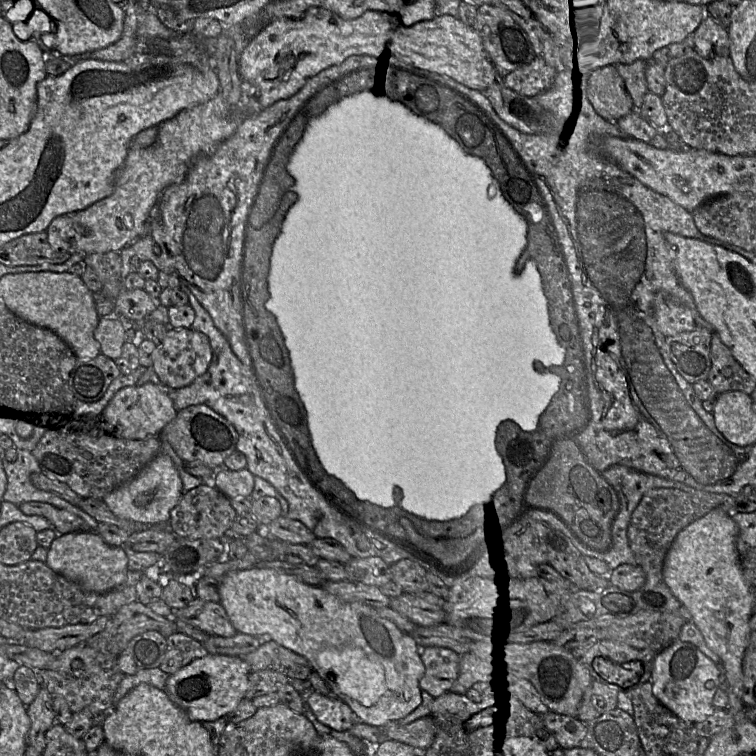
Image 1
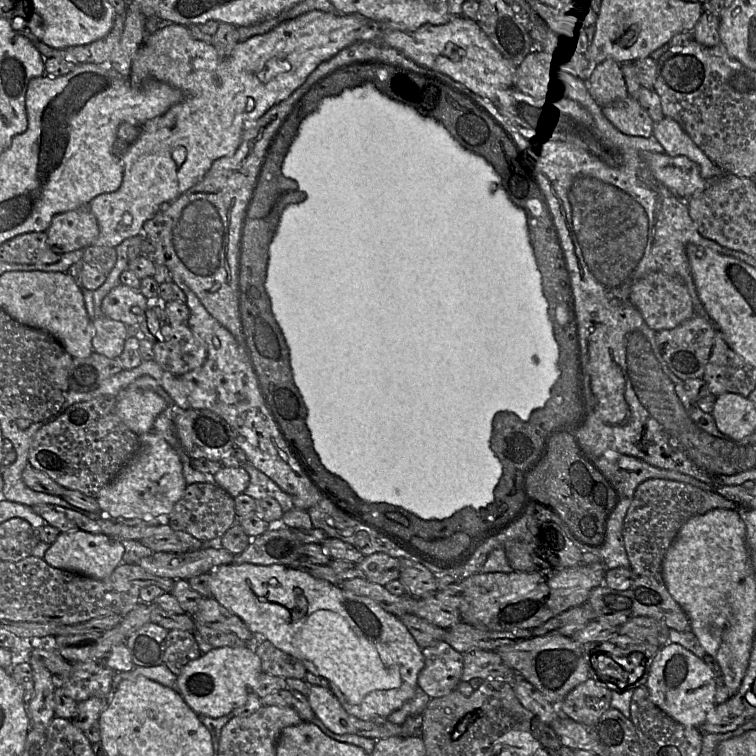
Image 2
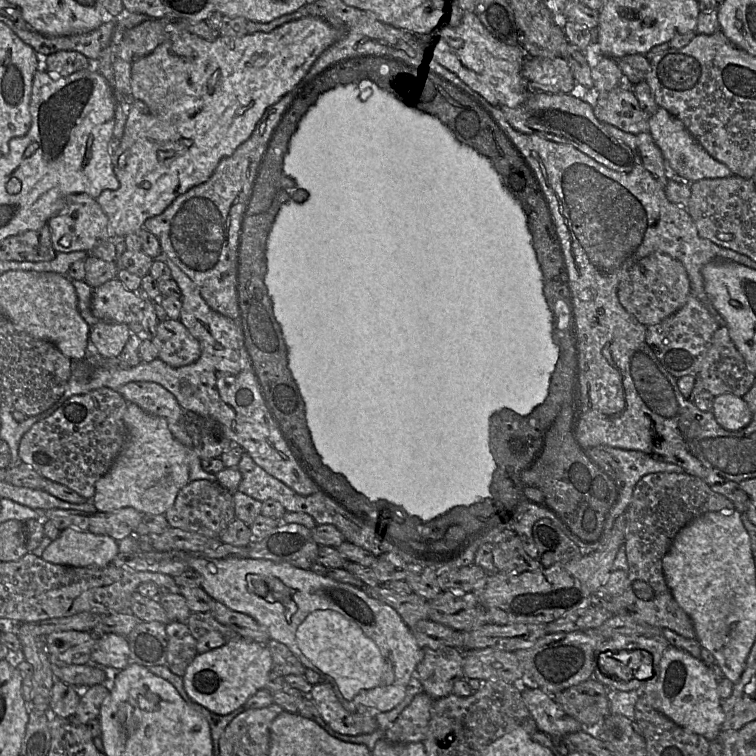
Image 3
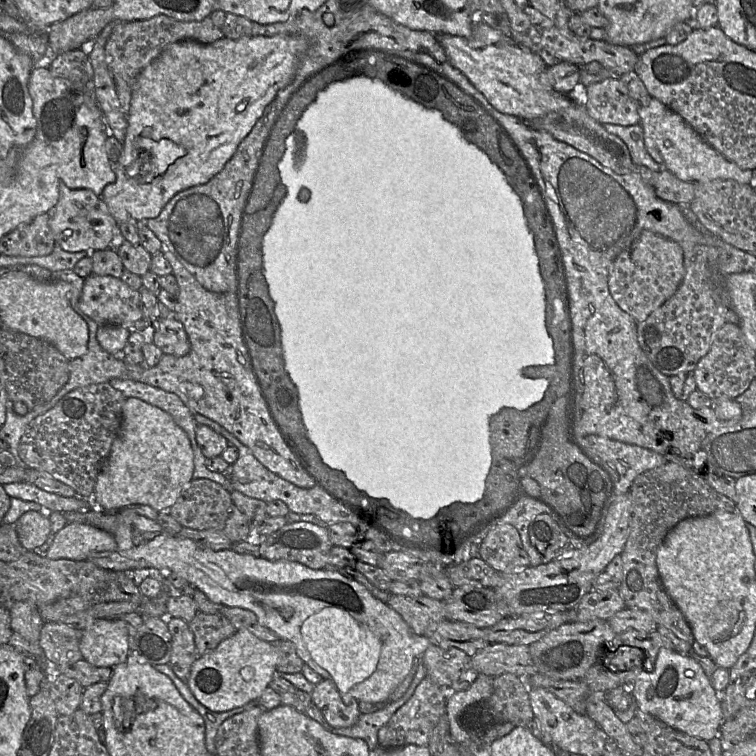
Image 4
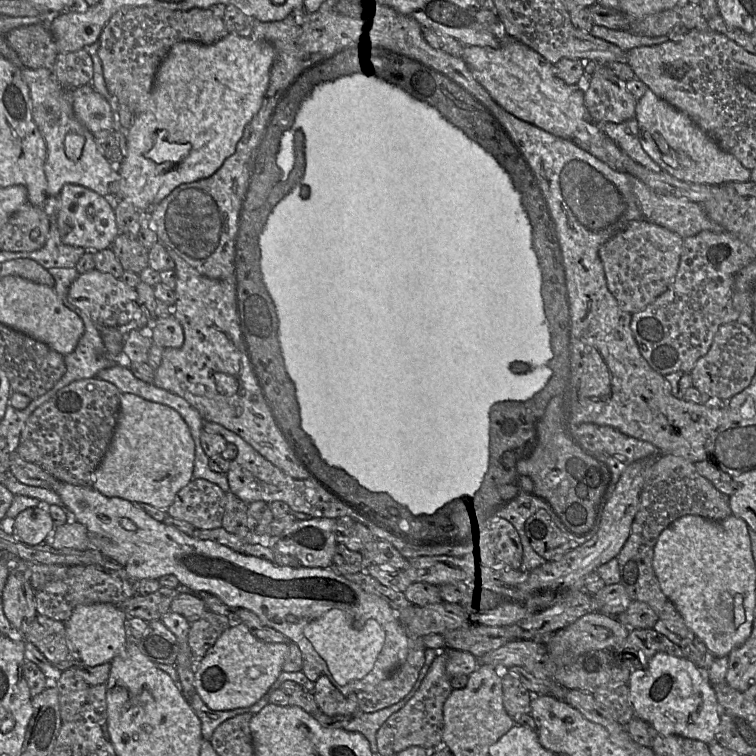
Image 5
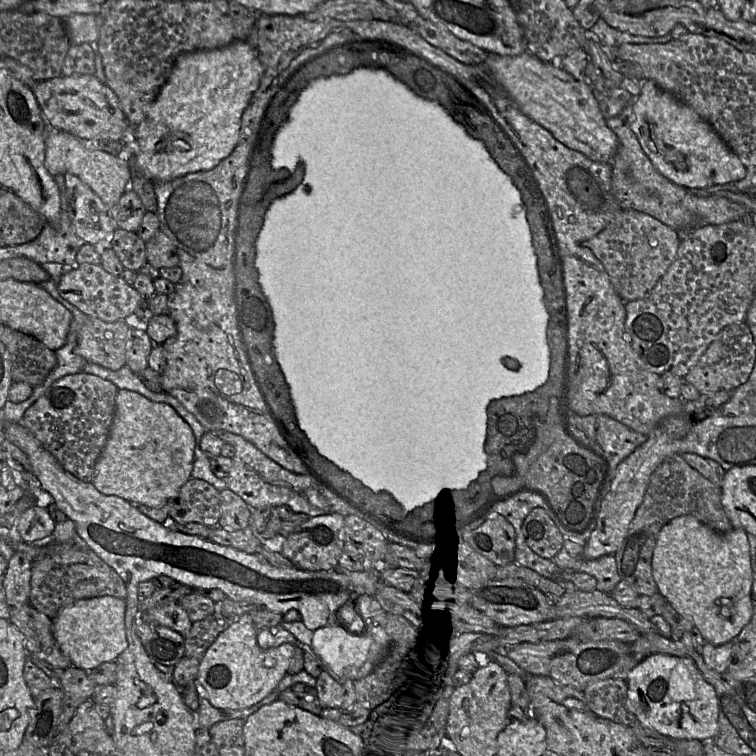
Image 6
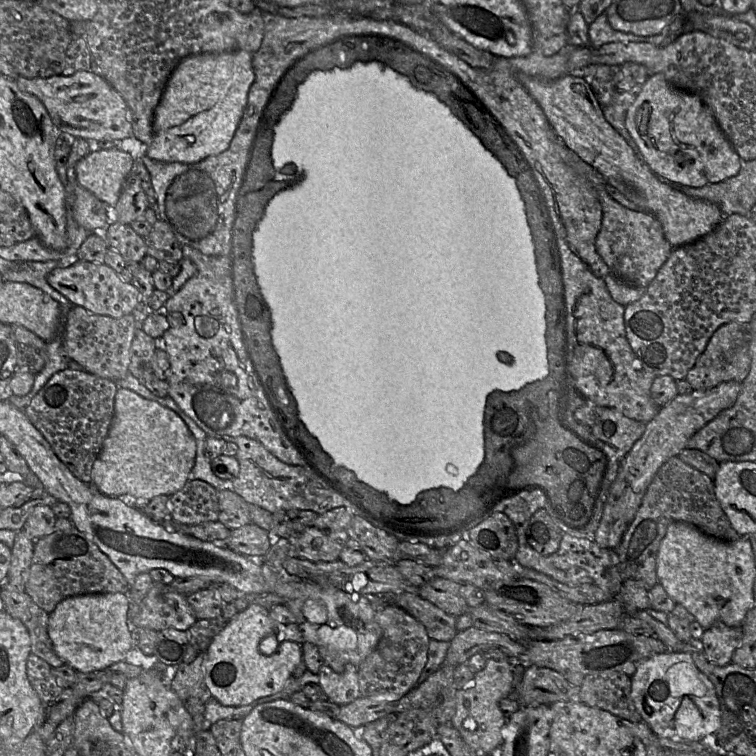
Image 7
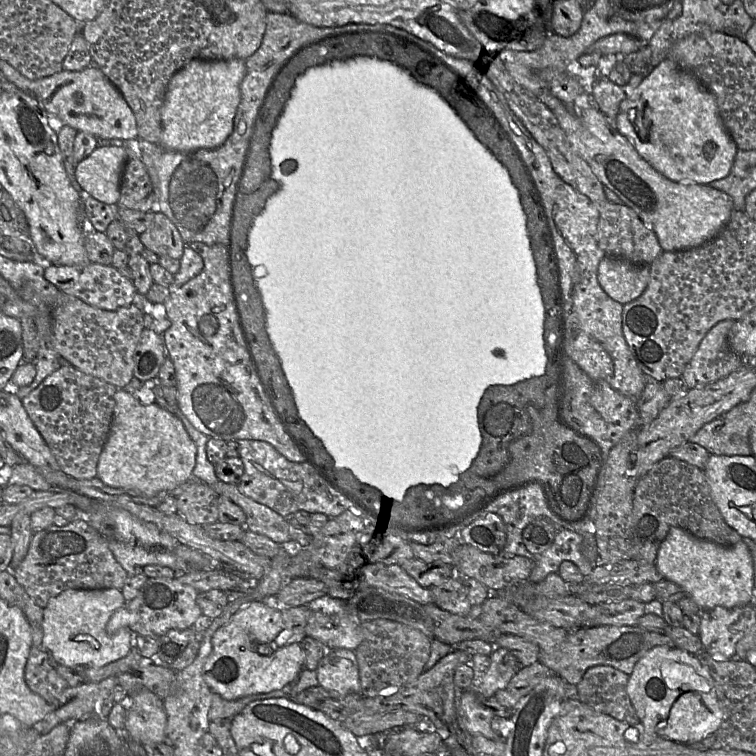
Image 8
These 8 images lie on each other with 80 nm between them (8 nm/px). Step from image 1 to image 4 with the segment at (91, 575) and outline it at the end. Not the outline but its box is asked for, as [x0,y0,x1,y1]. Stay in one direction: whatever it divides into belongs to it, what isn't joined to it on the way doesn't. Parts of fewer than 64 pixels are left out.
[45,522,115,560]

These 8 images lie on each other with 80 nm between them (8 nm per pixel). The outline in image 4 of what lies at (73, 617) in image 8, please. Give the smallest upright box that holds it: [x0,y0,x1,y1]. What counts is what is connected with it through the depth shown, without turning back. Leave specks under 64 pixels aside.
[80,618,130,668]

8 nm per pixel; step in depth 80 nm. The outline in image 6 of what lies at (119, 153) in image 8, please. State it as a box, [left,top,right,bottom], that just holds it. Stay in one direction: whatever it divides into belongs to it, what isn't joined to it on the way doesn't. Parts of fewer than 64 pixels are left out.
[45,127,131,206]

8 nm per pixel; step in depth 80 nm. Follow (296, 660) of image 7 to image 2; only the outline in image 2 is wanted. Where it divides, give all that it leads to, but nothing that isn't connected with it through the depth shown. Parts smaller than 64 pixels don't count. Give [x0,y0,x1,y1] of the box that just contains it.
[177,644,262,718]

